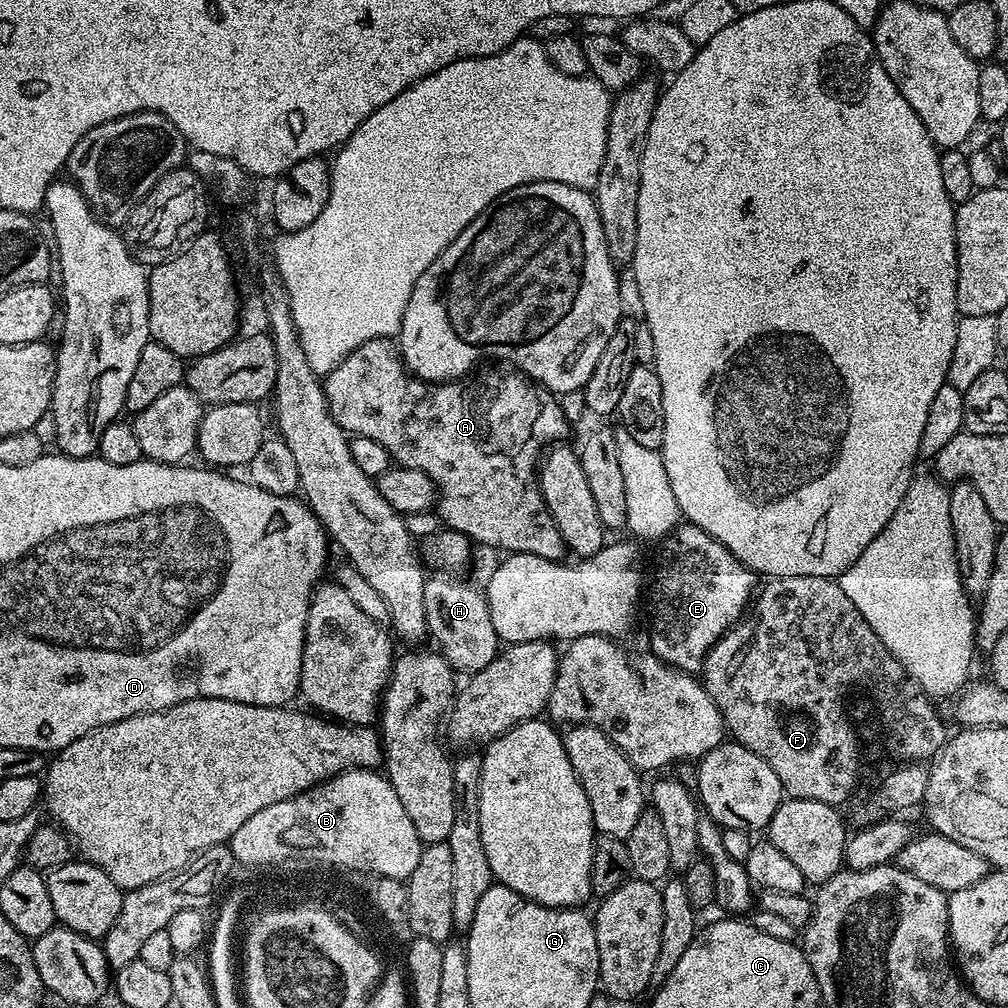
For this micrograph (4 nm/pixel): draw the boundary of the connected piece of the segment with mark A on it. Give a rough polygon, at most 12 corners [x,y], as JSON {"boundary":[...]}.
{"boundary":[[391,339],[323,377],[330,414],[428,475],[469,541],[557,562],[519,370],[418,380]]}

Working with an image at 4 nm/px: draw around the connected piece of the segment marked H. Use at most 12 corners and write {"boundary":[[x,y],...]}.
{"boundary":[[459,575],[425,579],[428,636],[457,673],[502,651],[488,597]]}

